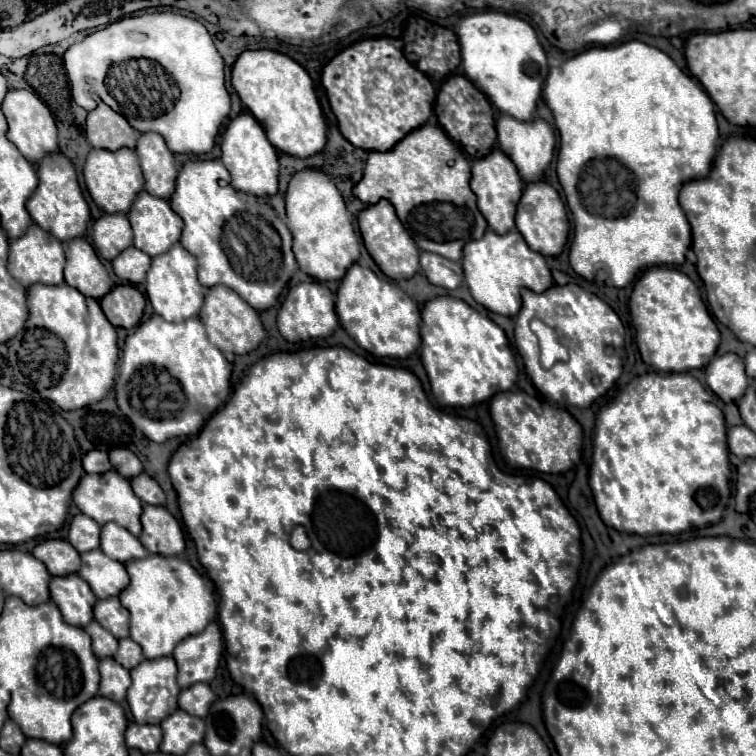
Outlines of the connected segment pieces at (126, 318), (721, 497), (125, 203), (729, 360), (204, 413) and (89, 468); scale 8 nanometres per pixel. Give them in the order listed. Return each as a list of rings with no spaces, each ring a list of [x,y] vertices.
[[[117,285],[99,301],[99,305],[111,325],[125,329],[135,327],[145,311],[145,299],[133,285]]]
[[[689,372],[685,373],[647,373],[633,379],[607,407],[603,407],[597,415],[595,421],[595,439],[593,439],[593,465],[589,473],[589,485],[593,489],[593,497],[599,509],[601,519],[605,525],[617,529],[617,531],[627,531],[627,533],[637,533],[637,535],[677,535],[687,529],[701,529],[705,525],[719,523],[723,517],[723,509],[729,501],[729,447],[727,447],[727,427],[723,413],[717,405],[713,405],[709,399],[709,393],[699,385],[695,377],[691,377]]]
[[[125,147],[119,151],[91,149],[83,167],[83,177],[91,199],[105,213],[127,213],[129,205],[133,203],[133,197],[137,197],[137,193],[143,189],[143,173],[139,167],[139,157],[135,151]]]
[[[725,353],[713,357],[713,361],[705,367],[709,387],[723,401],[737,401],[745,395],[749,379],[745,375],[745,363],[735,353]]]
[[[153,315],[127,337],[119,361],[119,373],[115,377],[115,397],[123,415],[127,415],[147,439],[163,443],[181,435],[197,435],[205,421],[225,405],[225,401],[229,399],[229,391],[231,363],[215,345],[209,343],[205,327],[197,317],[183,323],[169,323],[163,317]]]
[[[89,451],[83,457],[83,469],[89,475],[103,475],[103,473],[111,471],[111,463],[109,463],[107,453],[103,453],[103,451]]]

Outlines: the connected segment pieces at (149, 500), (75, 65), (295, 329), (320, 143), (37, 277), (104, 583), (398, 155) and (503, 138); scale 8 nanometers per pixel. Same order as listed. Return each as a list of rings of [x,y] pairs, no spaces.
[[[141,473],[141,475],[133,477],[131,487],[133,487],[133,493],[141,499],[141,503],[147,503],[147,505],[165,505],[165,493],[157,485],[157,481],[153,481],[149,475]]]
[[[159,11],[115,21],[71,45],[63,61],[77,105],[93,111],[97,101],[103,101],[113,111],[121,113],[139,133],[159,133],[173,153],[209,153],[231,109],[231,99],[225,89],[225,65],[211,35],[197,19],[179,13]]]
[[[299,283],[289,289],[281,311],[277,315],[277,329],[289,343],[301,343],[307,339],[319,339],[329,337],[339,325],[339,319],[335,315],[335,297],[333,293],[321,285],[321,283]]]
[[[269,49],[245,51],[233,65],[231,85],[249,113],[261,121],[261,127],[265,129],[269,141],[273,141],[275,149],[293,157],[311,157],[323,151],[327,143],[327,125],[313,81],[291,57]]]
[[[31,225],[23,237],[9,243],[9,273],[21,281],[21,285],[27,289],[33,283],[43,285],[61,285],[63,283],[63,267],[65,267],[65,253],[59,239],[55,239],[51,233],[45,233],[39,225]]]
[[[93,549],[81,555],[79,575],[89,583],[99,599],[117,597],[129,587],[129,575],[125,565],[109,559],[101,549]]]
[[[427,123],[409,133],[409,137],[403,137],[391,151],[371,151],[363,177],[353,187],[353,195],[365,205],[389,199],[419,249],[461,261],[463,247],[469,241],[481,239],[487,231],[487,221],[483,221],[477,209],[469,177],[471,163],[465,153],[441,127]]]
[[[499,115],[497,119],[497,147],[515,163],[517,171],[521,173],[521,179],[525,183],[529,181],[539,181],[549,167],[553,159],[553,149],[555,149],[555,133],[553,129],[539,117],[535,117],[531,123],[523,123],[513,119],[511,115]]]

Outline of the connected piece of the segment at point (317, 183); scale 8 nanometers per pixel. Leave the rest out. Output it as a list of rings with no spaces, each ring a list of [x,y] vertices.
[[[305,169],[293,175],[285,201],[287,227],[293,235],[293,253],[299,269],[319,281],[339,281],[347,273],[349,265],[359,259],[359,241],[351,215],[331,177],[317,169]]]

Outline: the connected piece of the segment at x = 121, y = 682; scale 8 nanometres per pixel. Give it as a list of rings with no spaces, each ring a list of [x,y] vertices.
[[[107,657],[99,661],[99,673],[101,673],[101,685],[99,695],[109,697],[111,701],[123,701],[127,695],[127,689],[131,685],[129,671],[121,665],[117,665],[115,659]]]

